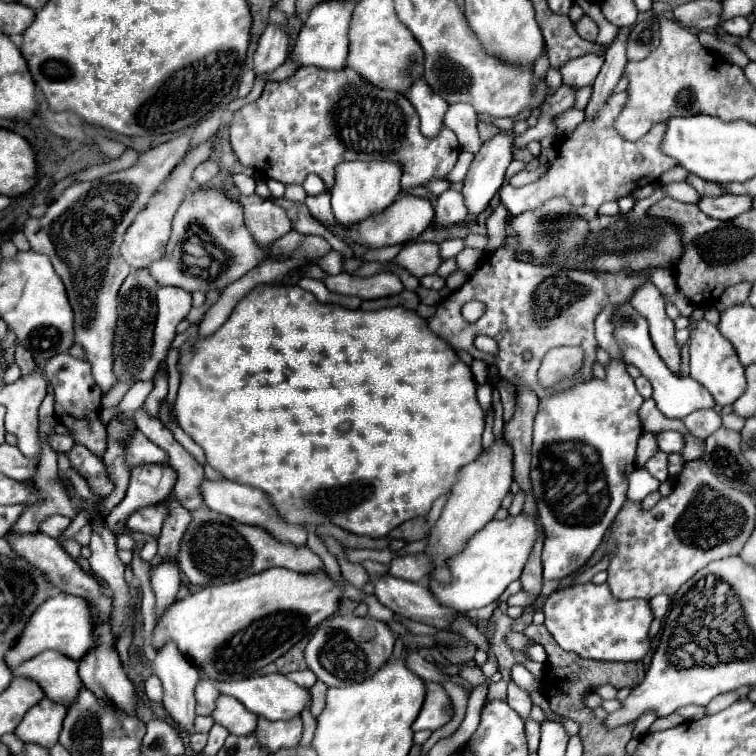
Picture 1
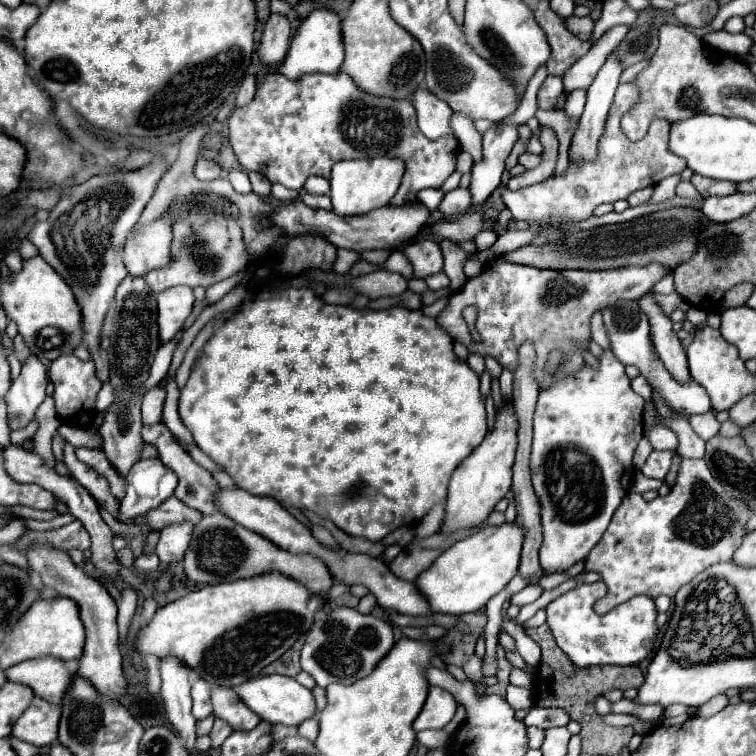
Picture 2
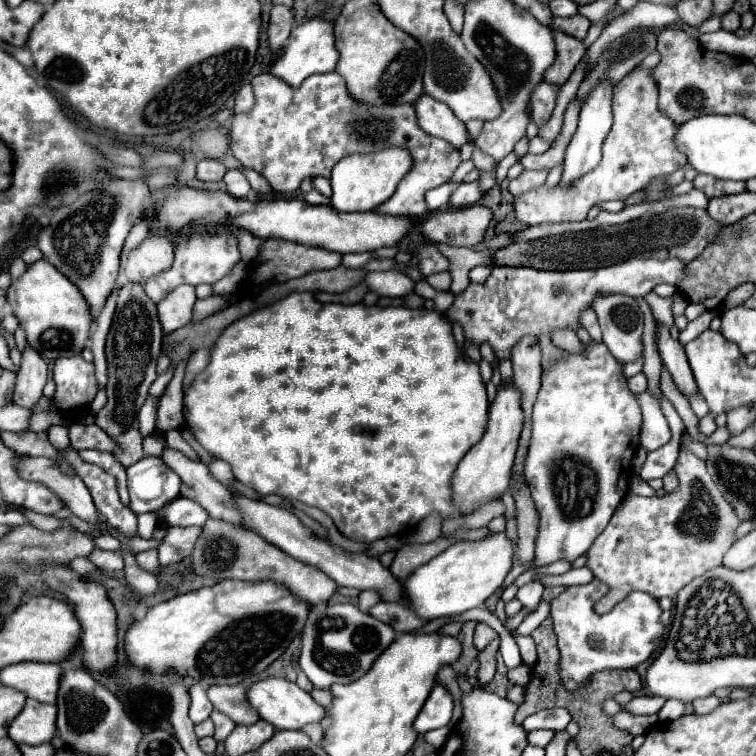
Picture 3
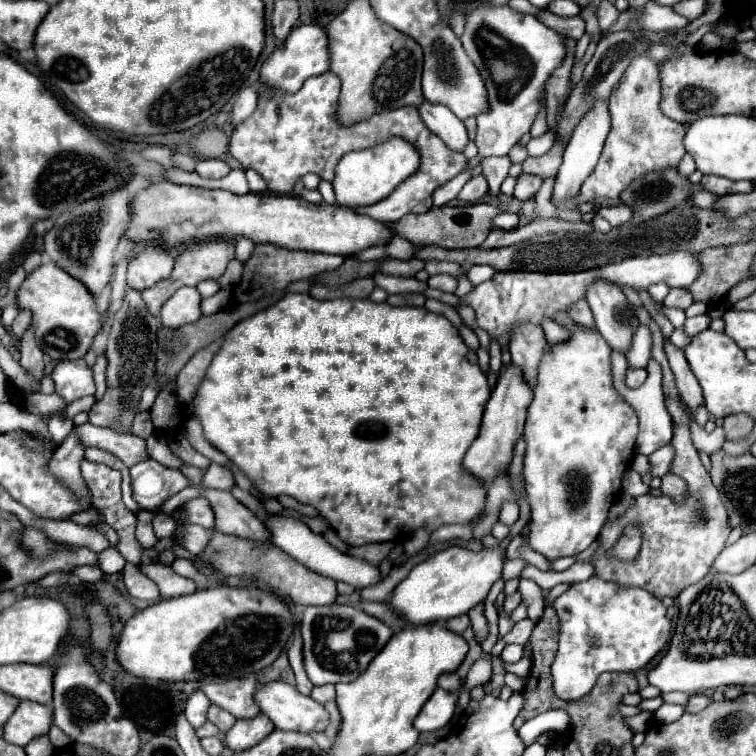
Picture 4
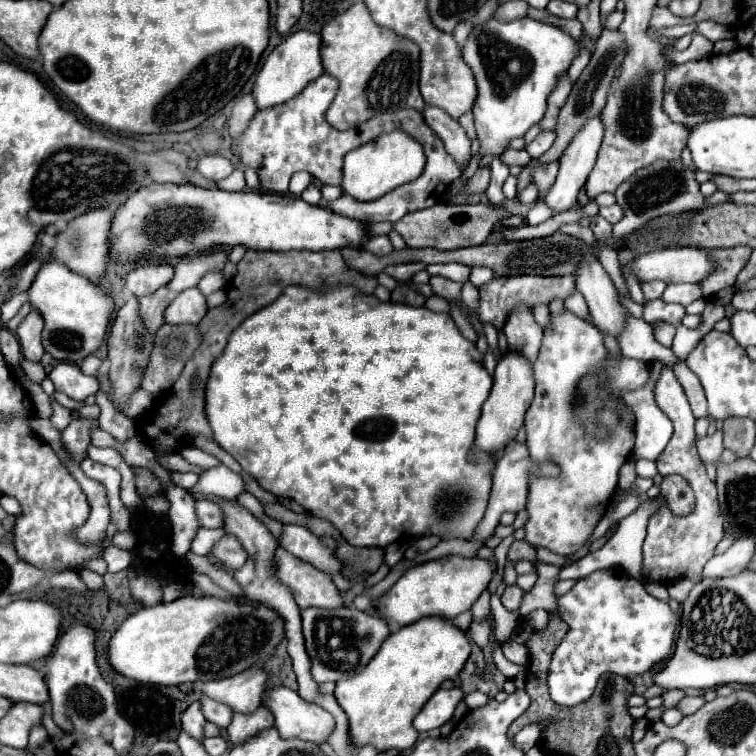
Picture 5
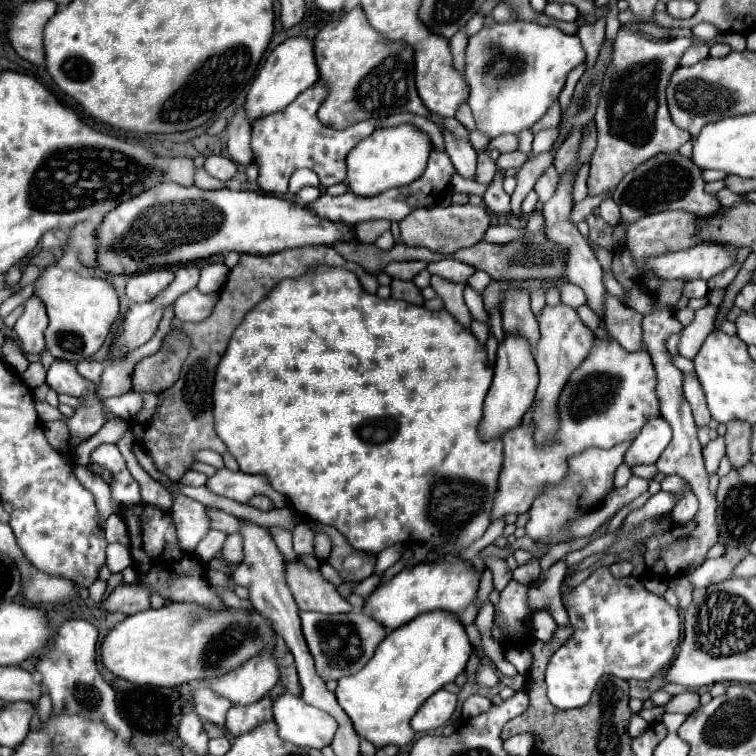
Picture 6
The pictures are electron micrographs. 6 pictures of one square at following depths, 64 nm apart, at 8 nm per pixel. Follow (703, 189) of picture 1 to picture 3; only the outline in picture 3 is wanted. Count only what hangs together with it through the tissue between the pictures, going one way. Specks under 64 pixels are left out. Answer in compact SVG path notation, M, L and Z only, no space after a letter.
M698 174L694 180L694 186L702 190L708 198L714 196L726 196L726 194L740 194L746 192L746 182L734 182L734 180L720 180L714 176Z

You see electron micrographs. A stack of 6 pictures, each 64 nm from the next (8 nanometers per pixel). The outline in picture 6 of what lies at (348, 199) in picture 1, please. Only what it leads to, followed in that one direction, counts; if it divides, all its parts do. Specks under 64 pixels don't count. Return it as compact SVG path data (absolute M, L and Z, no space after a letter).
M398 124L392 128L376 130L372 136L364 138L350 150L346 158L348 164L346 182L350 190L360 196L376 196L384 190L406 186L424 172L430 152L432 152L430 136L412 124Z

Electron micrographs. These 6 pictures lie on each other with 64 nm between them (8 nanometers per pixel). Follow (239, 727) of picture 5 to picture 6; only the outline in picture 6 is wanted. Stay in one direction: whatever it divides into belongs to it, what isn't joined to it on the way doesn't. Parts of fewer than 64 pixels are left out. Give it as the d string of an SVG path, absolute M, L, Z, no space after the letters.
M264 696L254 704L248 706L238 706L234 704L228 714L226 714L226 730L230 736L240 736L248 730L252 730L256 724L264 722L264 720L272 720L272 698Z

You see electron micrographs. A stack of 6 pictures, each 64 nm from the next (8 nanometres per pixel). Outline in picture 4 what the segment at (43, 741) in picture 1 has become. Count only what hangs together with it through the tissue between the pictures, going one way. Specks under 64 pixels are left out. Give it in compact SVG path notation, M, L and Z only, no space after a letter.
M20 702L14 714L4 724L2 738L16 746L26 746L32 738L48 734L52 722L52 708L36 702Z

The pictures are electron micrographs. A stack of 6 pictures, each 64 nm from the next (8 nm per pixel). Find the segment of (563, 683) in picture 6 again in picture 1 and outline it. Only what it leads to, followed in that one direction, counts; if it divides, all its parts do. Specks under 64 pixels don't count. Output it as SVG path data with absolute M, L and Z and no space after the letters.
M582 584L582 586L572 586L558 590L548 596L544 604L544 614L546 614L546 628L558 642L558 646L566 652L574 652L580 658L586 660L604 660L604 662L638 662L650 652L650 624L654 620L650 602L644 598L632 598L632 600L616 600L610 594L608 584Z

